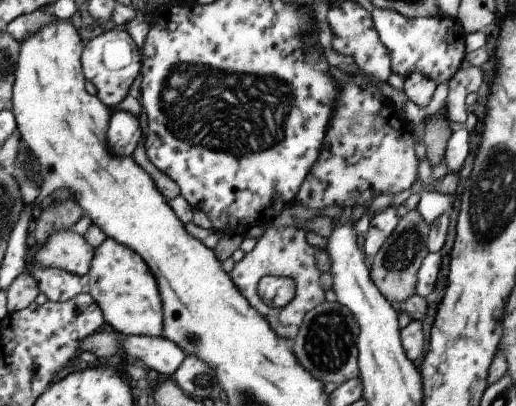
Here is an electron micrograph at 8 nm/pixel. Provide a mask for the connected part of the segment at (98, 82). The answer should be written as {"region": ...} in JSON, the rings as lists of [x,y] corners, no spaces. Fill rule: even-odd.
{"region":[[[116,27],[90,39],[83,49],[83,74],[86,75],[87,82],[94,86],[93,94],[99,97],[99,101],[108,109],[117,109],[120,101],[128,95],[129,87],[139,75],[140,68],[141,57],[137,45],[126,32]]]}

